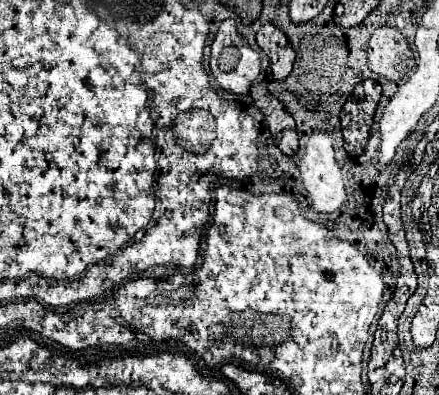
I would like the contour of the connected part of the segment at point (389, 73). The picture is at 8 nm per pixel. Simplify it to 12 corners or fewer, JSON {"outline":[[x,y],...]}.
{"outline":[[391,26],[373,32],[369,68],[389,80],[409,74],[415,56]]}

